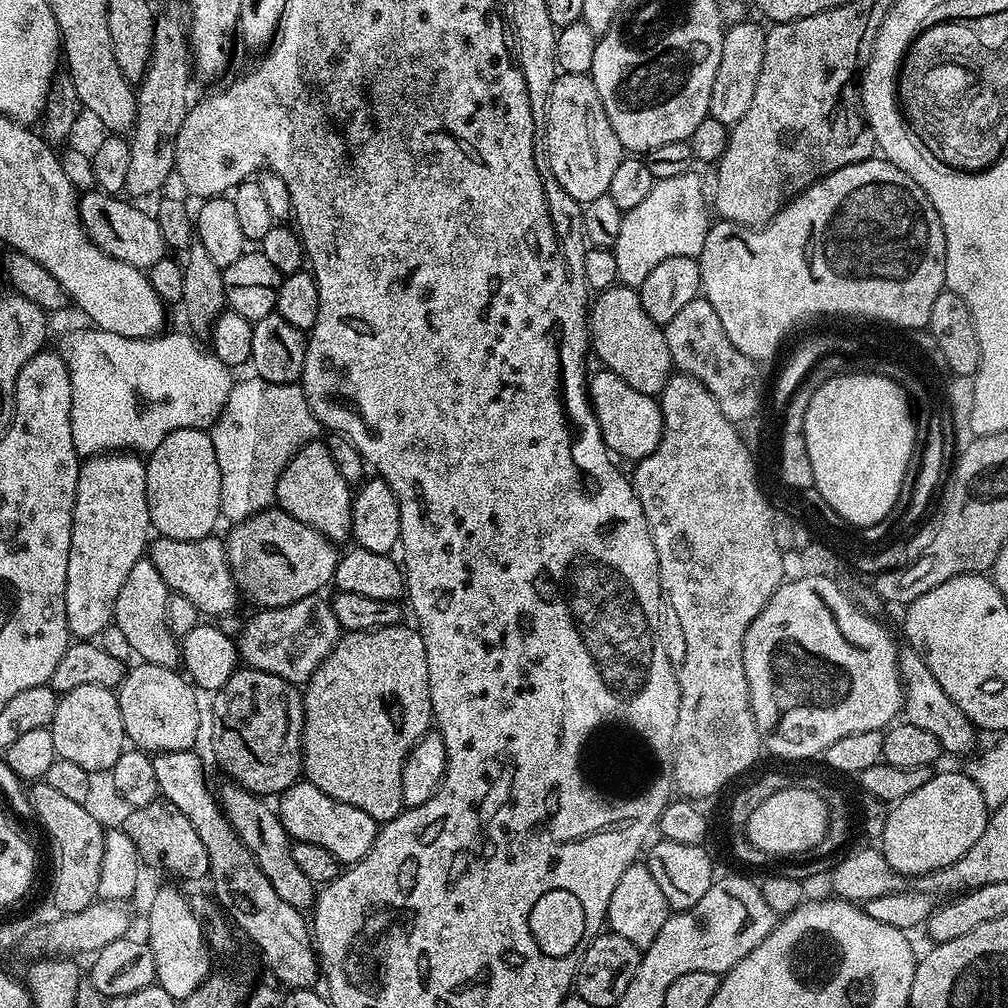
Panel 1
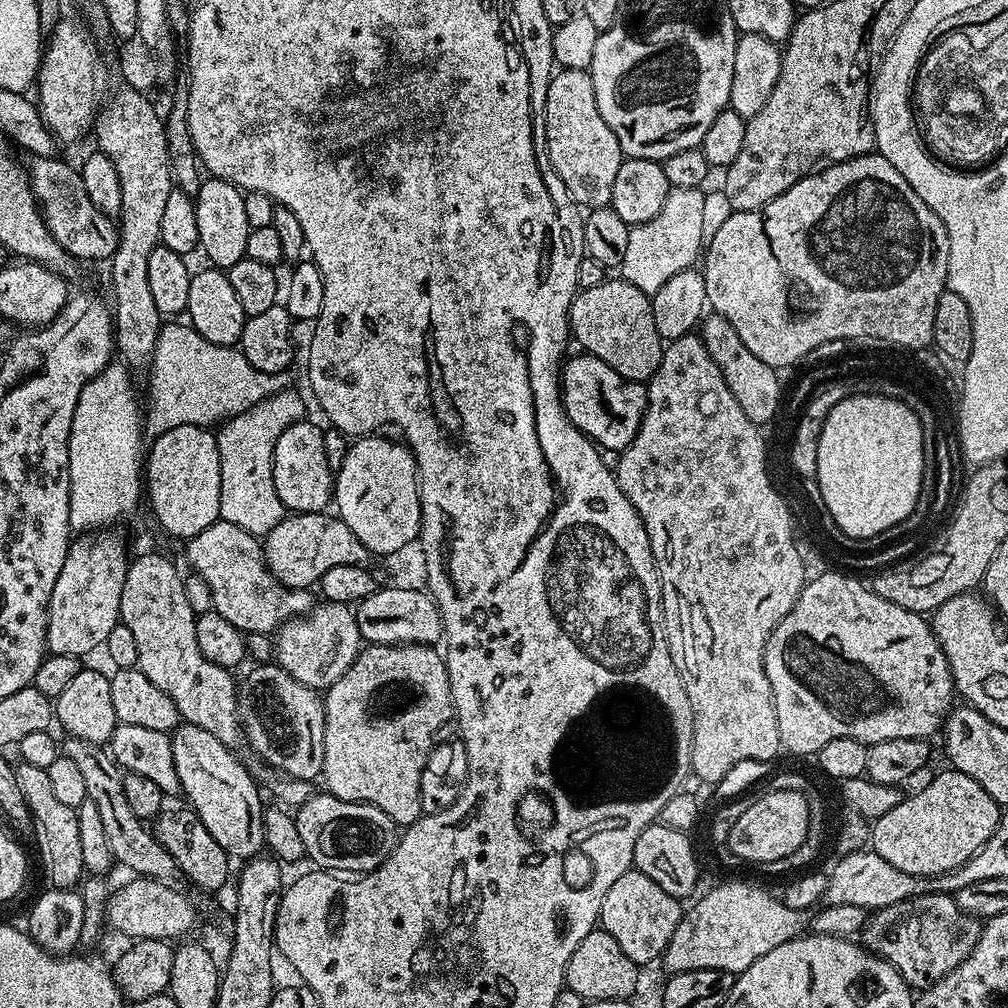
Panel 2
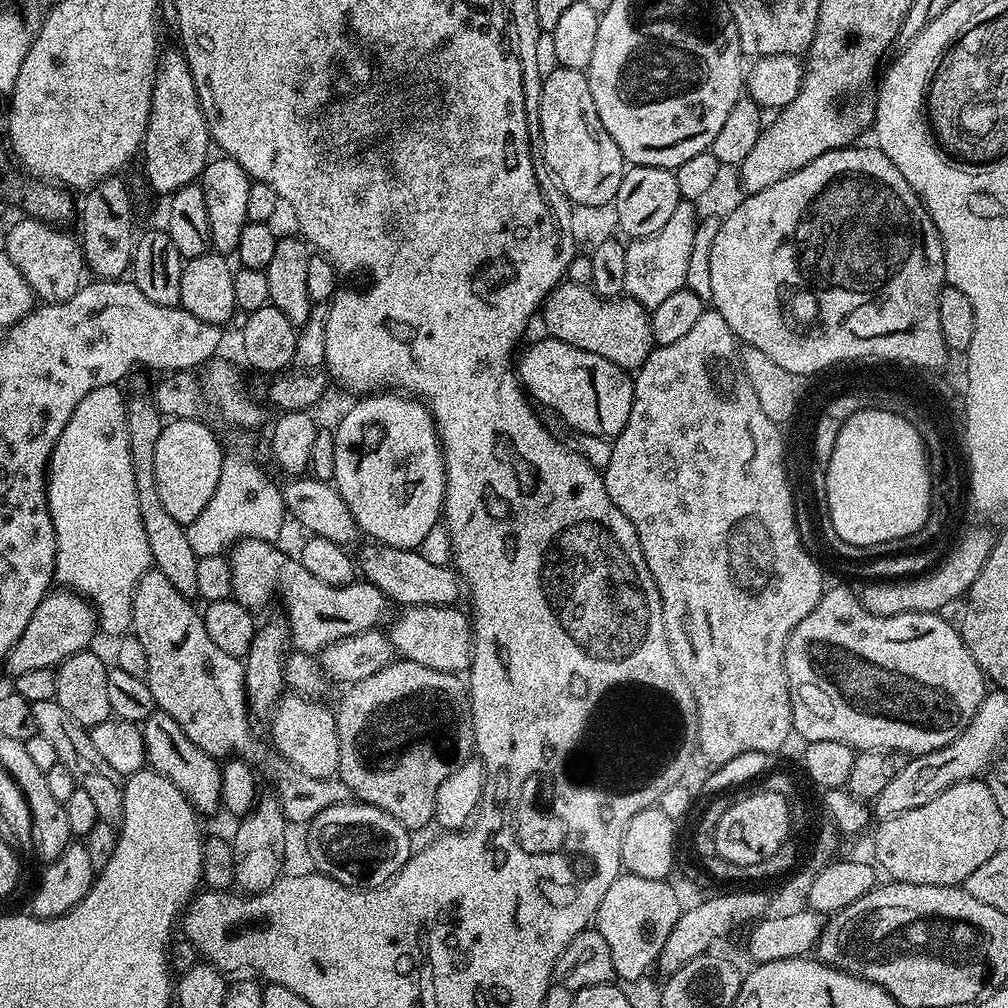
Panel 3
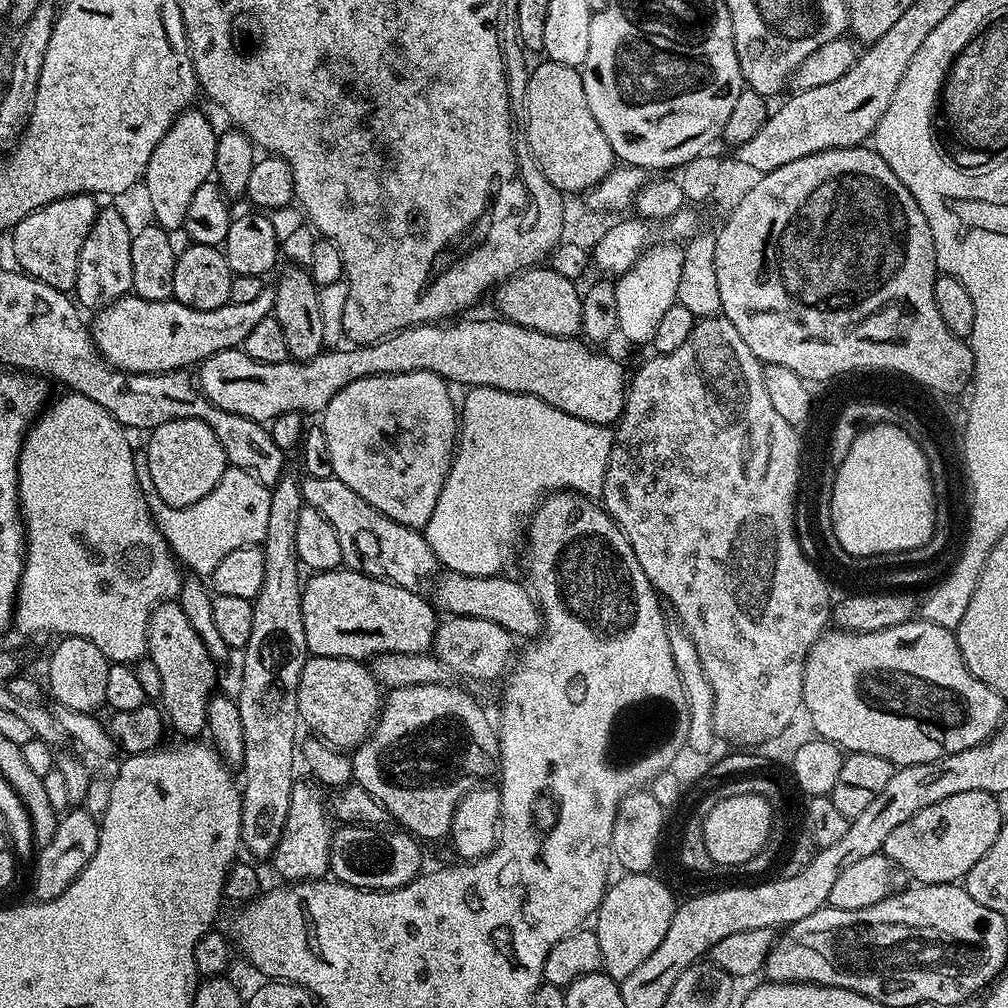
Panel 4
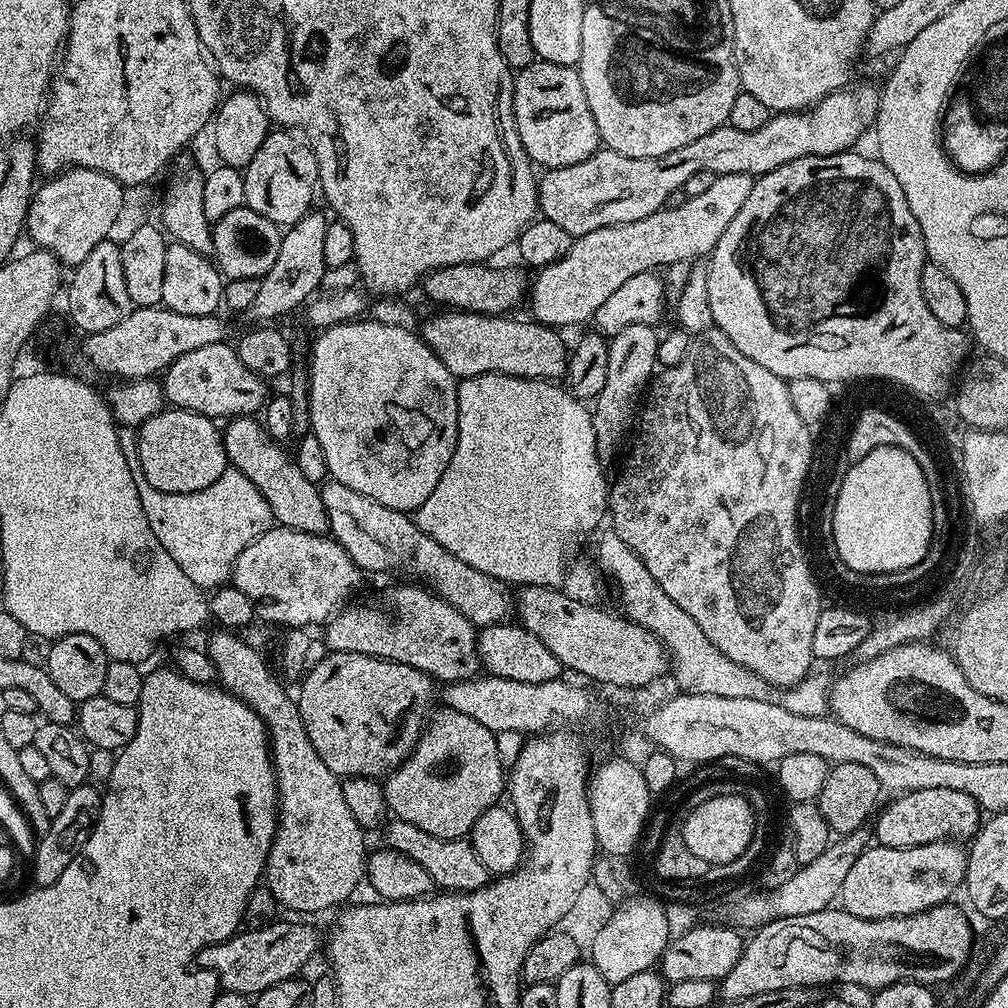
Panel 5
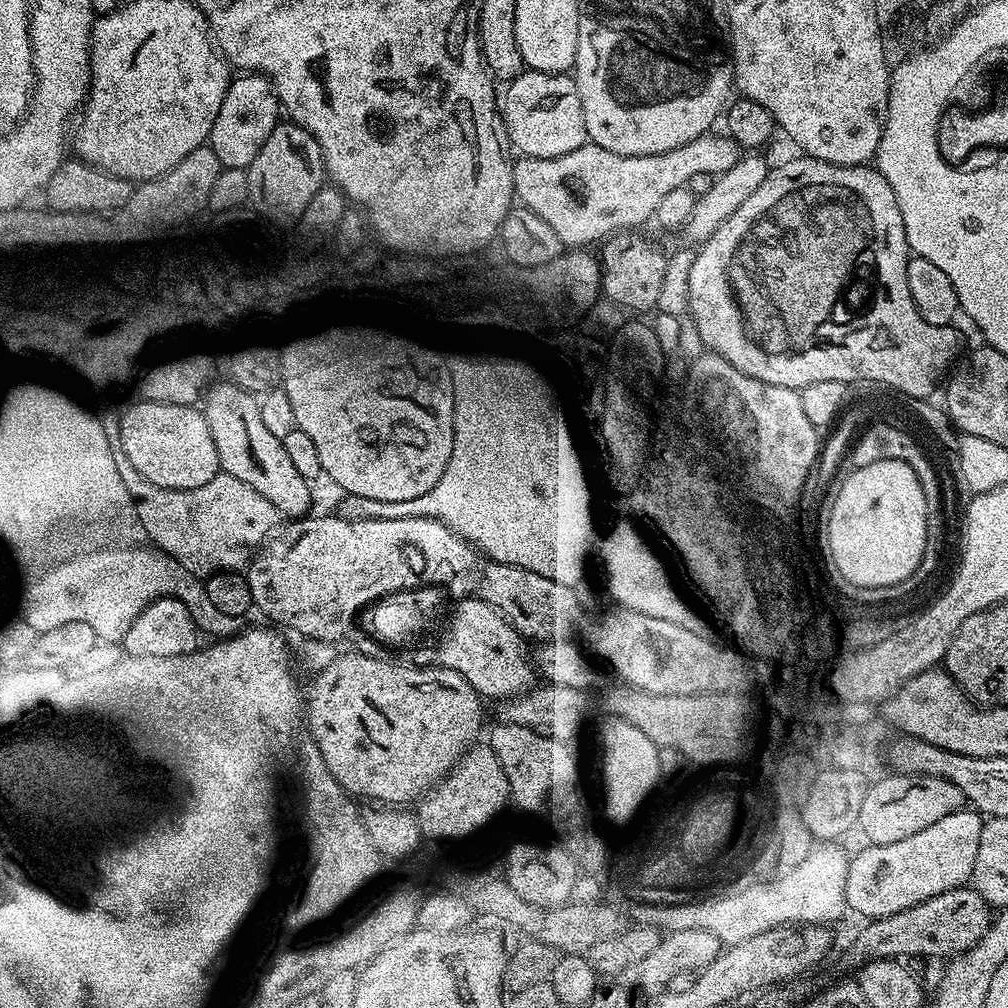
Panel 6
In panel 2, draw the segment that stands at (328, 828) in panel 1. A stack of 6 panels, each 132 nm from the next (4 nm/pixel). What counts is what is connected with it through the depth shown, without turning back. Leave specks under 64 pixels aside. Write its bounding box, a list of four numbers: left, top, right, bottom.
[294,794,398,874]

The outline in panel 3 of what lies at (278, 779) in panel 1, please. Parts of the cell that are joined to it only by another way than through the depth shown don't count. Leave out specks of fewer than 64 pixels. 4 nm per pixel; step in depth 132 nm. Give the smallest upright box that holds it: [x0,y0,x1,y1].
[270,694,340,778]

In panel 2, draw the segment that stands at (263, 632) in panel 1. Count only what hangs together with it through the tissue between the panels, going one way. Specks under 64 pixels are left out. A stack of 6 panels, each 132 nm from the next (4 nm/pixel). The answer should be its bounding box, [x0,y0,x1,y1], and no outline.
[274,602,362,690]

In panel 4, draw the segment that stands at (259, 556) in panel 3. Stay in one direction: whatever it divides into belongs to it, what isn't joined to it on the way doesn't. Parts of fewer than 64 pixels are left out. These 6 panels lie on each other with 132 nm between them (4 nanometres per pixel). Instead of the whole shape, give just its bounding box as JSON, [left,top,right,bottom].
[302,566,438,661]

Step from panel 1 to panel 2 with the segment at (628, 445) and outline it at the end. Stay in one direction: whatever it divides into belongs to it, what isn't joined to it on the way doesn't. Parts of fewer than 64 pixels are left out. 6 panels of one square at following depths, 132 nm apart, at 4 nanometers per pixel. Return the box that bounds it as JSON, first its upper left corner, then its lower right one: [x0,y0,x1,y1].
[559,354,648,450]

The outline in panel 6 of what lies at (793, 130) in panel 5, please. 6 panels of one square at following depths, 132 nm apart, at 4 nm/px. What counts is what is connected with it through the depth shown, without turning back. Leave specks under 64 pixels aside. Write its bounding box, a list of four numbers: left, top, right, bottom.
[512,134,742,246]

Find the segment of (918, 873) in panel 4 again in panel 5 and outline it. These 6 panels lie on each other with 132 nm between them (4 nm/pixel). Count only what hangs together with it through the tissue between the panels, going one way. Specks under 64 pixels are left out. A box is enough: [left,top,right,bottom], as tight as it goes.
[875,790,982,848]

